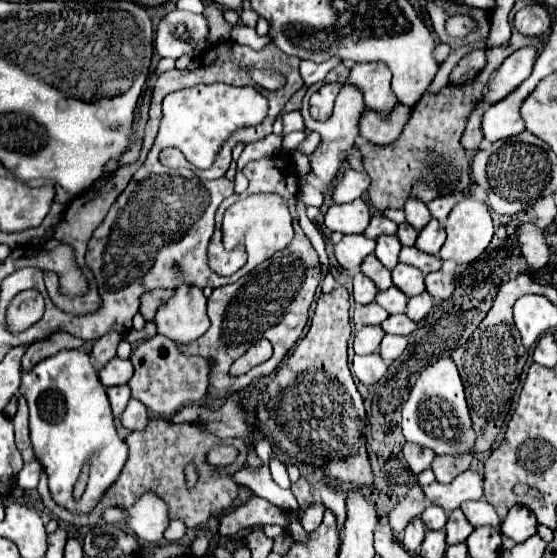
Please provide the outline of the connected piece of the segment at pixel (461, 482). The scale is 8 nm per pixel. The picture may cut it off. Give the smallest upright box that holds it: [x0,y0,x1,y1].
[422,470,484,512]

